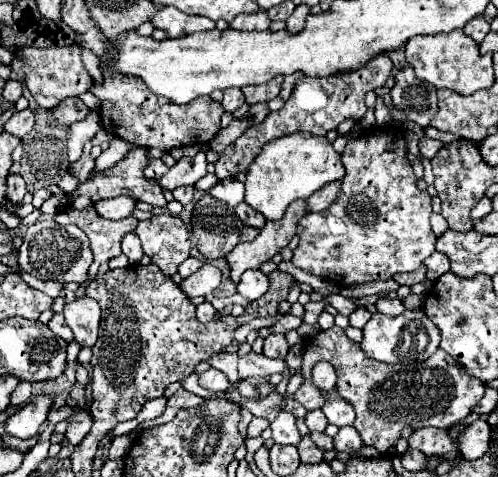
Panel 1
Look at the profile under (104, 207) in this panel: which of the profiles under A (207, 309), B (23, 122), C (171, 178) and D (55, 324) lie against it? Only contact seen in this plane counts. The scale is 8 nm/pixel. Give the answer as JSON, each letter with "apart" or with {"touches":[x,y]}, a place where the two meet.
{"A":"apart","B":"apart","C":"apart","D":"apart"}

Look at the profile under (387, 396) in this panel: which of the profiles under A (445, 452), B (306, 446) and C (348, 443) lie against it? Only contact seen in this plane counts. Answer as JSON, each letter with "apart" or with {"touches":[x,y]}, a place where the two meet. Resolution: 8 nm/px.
{"A":{"touches":[432,426]},"B":"apart","C":{"touches":[359,434]}}

